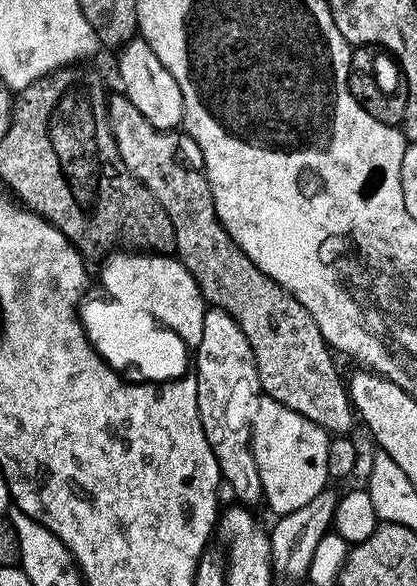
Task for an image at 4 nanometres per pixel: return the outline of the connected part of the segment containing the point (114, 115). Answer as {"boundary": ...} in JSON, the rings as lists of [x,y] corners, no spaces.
{"boundary":[[[124,96],[111,97],[108,105],[110,126],[114,130],[114,138],[118,142],[118,151],[123,164],[137,182],[150,189],[152,196],[156,196],[156,200],[160,200],[160,204],[168,212],[176,228],[177,257],[198,282],[202,297],[211,307],[229,312],[240,324],[244,336],[248,336],[248,344],[252,344],[265,397],[312,420],[331,435],[338,436],[349,431],[346,429],[356,422],[352,399],[348,393],[347,383],[342,383],[342,378],[338,375],[332,348],[324,340],[314,317],[297,302],[290,291],[282,289],[267,274],[260,272],[254,261],[234,243],[234,237],[227,232],[218,218],[210,192],[210,182],[206,179],[205,173],[198,171],[197,174],[196,171],[189,170],[184,163],[178,162],[178,142],[174,139],[175,135],[152,128],[152,124],[148,124],[146,117],[141,114],[140,108],[136,108],[136,104],[132,104]]]}

